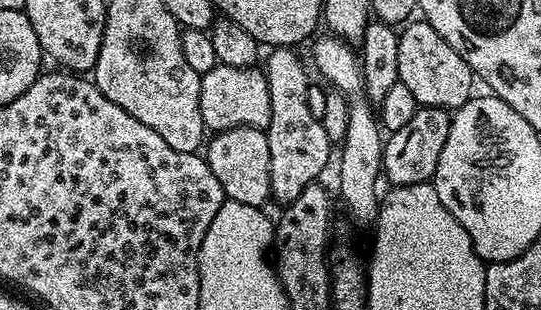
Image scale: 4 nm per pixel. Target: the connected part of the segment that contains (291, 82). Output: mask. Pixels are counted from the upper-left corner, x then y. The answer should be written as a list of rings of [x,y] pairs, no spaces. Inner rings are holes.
[[[276,46],[270,51],[265,65],[269,84],[269,108],[271,119],[267,125],[269,140],[269,180],[271,197],[279,204],[297,200],[305,188],[320,181],[319,173],[331,162],[333,144],[325,136],[320,118],[309,112],[309,88],[312,79],[307,79],[307,70],[299,63],[298,49]]]

